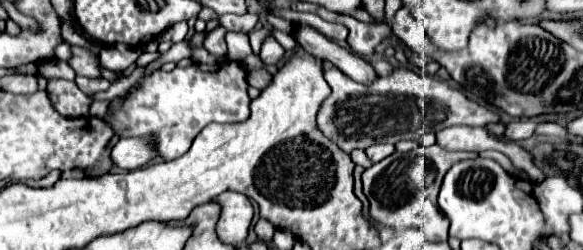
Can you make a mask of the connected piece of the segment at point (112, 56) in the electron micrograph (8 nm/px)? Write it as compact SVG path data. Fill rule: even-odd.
M123 43L109 45L109 47L101 47L99 63L103 63L103 67L107 67L111 71L123 71L131 63L135 63L139 55L141 55L141 49L133 49ZM101 57L103 57L103 61L101 61Z

